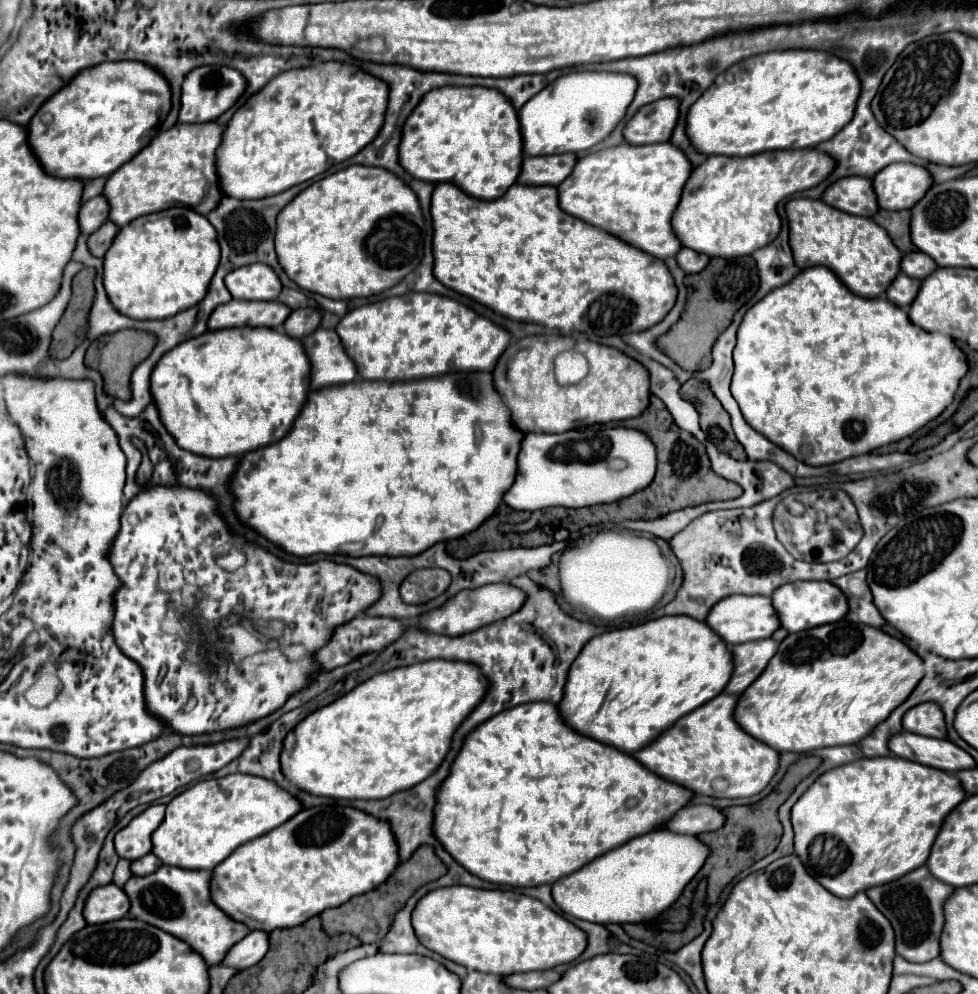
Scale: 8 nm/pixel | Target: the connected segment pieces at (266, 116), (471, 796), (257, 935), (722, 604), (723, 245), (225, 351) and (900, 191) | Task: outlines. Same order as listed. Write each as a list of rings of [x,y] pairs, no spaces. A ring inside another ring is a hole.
[[[317,64],[275,76],[257,94],[249,96],[225,126],[223,140],[215,154],[223,196],[235,200],[261,200],[327,172],[333,164],[351,158],[377,136],[385,120],[385,110],[387,84],[367,76],[367,72],[351,64]]]
[[[529,702],[519,704],[511,710],[503,710],[497,716],[489,718],[487,722],[479,724],[473,732],[467,734],[457,758],[451,764],[451,770],[447,778],[439,784],[439,790],[435,794],[435,814],[433,814],[433,834],[441,842],[441,846],[471,874],[479,876],[481,880],[493,882],[493,884],[509,884],[509,886],[541,886],[541,884],[553,884],[555,880],[569,876],[583,868],[587,862],[595,860],[597,856],[613,850],[615,846],[625,844],[627,840],[647,834],[655,828],[659,828],[665,820],[669,820],[677,808],[683,808],[689,804],[693,792],[683,792],[683,788],[675,788],[675,784],[667,784],[665,780],[659,780],[659,776],[651,776],[647,768],[639,768],[635,764],[635,758],[629,754],[619,752],[617,748],[599,744],[597,740],[585,738],[577,732],[573,732],[559,716],[557,706],[551,702]]]
[[[249,932],[243,940],[239,940],[237,944],[233,944],[227,950],[227,956],[219,962],[221,966],[227,968],[235,968],[237,972],[247,970],[251,966],[255,966],[267,952],[269,942],[267,942],[267,932]]]
[[[729,596],[719,600],[707,614],[705,624],[729,646],[769,638],[779,628],[779,618],[773,612],[771,600],[765,596]]]
[[[815,150],[763,152],[763,156],[747,158],[709,156],[683,186],[679,206],[671,218],[673,232],[683,246],[709,258],[749,256],[777,238],[781,230],[777,204],[795,192],[817,186],[829,172],[831,160]]]
[[[227,328],[227,330],[213,330],[213,332],[205,332],[197,338],[185,340],[183,344],[175,346],[173,350],[165,352],[163,358],[155,364],[153,372],[151,372],[151,398],[159,410],[159,418],[161,424],[167,428],[167,432],[175,438],[175,442],[179,444],[179,448],[187,450],[187,452],[195,452],[199,456],[207,456],[207,458],[225,458],[225,456],[243,456],[245,452],[251,452],[255,448],[263,448],[275,440],[281,440],[291,424],[295,422],[295,416],[301,412],[305,398],[307,398],[307,356],[303,356],[303,344],[289,338],[287,334],[279,334],[275,330],[269,328]]]
[[[899,162],[883,168],[873,178],[873,190],[877,194],[879,208],[883,210],[907,210],[915,200],[923,198],[923,192],[931,188],[933,178],[923,166]]]

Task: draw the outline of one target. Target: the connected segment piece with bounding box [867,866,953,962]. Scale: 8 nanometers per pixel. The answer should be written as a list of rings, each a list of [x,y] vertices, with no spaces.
[[[925,866],[915,868],[903,878],[873,886],[867,890],[871,902],[887,916],[895,930],[895,950],[899,956],[911,962],[927,962],[939,956],[939,936],[943,930],[943,902],[951,896],[953,886],[935,880]]]

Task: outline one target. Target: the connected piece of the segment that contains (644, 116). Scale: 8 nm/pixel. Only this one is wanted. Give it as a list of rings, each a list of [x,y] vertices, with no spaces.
[[[657,100],[639,108],[625,124],[623,138],[627,144],[657,144],[667,142],[679,116],[679,100]]]

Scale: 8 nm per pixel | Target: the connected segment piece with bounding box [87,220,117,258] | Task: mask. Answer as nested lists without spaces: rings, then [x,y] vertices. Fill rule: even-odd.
[[[107,220],[97,232],[93,232],[93,234],[89,236],[89,240],[87,240],[89,252],[91,252],[93,256],[97,256],[97,258],[103,258],[105,252],[107,252],[107,248],[111,246],[111,240],[115,238],[115,234],[117,234],[117,226]]]

